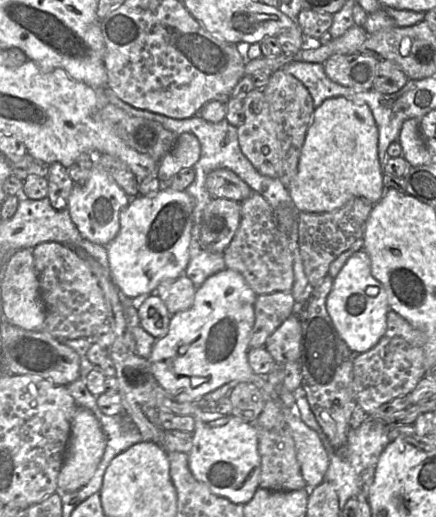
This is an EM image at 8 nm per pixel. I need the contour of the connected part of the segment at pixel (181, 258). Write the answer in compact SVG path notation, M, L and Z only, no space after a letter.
M165 184L155 195L132 198L121 210L119 232L105 247L111 279L119 291L133 298L135 308L139 308L141 298L155 293L162 281L185 272L190 260L192 225L192 198L185 190L176 191Z

